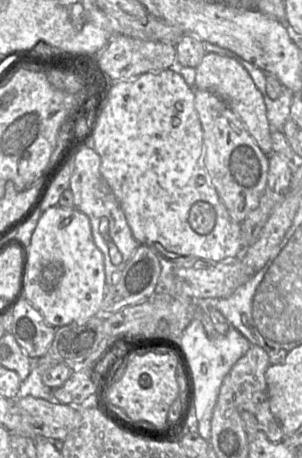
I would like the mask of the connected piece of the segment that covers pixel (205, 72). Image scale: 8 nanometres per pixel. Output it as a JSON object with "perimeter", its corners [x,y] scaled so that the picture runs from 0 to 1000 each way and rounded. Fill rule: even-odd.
{"perimeter":[[[679,116],[662,140],[649,146],[639,194],[689,197],[728,210],[808,266],[858,323],[877,336],[904,332],[897,277],[884,260],[871,210],[818,153],[785,131],[715,116]]]}

